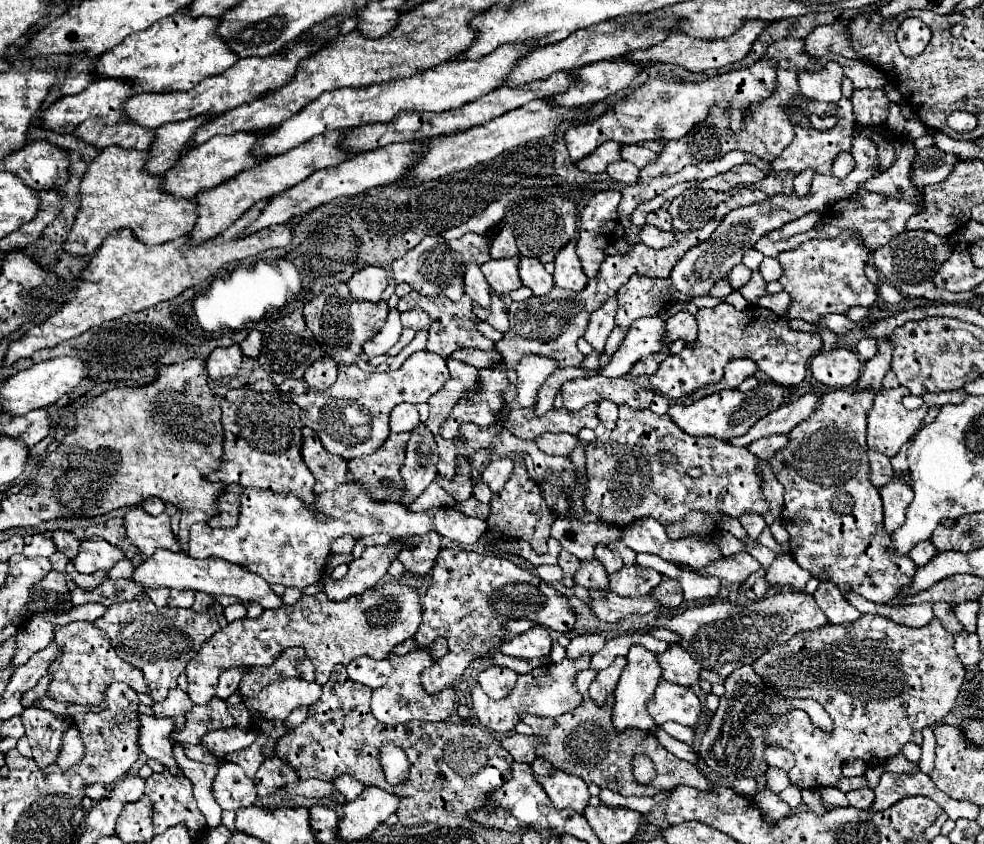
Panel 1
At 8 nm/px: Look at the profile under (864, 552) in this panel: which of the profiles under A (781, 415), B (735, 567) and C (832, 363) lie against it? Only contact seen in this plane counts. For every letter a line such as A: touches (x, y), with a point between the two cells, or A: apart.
A: touches (808, 415)
B: apart
C: touches (839, 388)

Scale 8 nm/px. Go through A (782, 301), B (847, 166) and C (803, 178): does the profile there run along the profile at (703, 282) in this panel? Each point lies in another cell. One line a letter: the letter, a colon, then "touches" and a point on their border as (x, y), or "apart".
A: apart
B: touches (849, 172)
C: touches (808, 189)

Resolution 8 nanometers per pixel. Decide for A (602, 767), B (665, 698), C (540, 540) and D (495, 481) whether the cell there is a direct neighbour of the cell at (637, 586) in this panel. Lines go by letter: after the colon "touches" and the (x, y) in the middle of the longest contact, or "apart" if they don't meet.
A: apart
B: apart
C: apart
D: apart

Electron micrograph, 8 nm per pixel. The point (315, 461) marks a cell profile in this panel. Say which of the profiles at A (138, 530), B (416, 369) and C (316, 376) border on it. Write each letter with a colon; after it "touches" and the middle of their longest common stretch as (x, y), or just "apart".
A: apart
B: touches (324, 446)
C: apart

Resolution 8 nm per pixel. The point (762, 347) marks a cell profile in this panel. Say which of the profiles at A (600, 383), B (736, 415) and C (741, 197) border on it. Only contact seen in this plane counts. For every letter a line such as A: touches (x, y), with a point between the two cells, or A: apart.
A: touches (650, 386)
B: touches (780, 384)
C: apart

